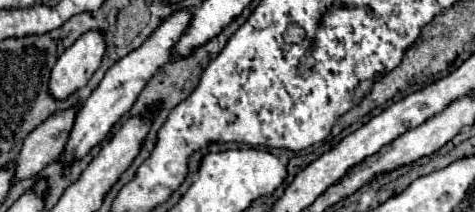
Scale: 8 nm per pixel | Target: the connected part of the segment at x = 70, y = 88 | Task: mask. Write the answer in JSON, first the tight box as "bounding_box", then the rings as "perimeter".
{"bounding_box":[50,31,104,101],"perimeter":[[[100,31],[84,33],[70,49],[66,49],[52,73],[50,73],[50,95],[58,101],[68,99],[74,91],[84,87],[94,71],[100,67],[104,55],[104,37]]]}

